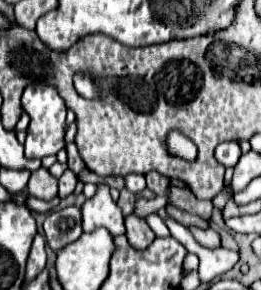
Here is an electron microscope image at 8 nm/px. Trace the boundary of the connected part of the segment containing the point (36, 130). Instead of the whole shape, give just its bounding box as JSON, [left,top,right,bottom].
[22,82,66,158]

